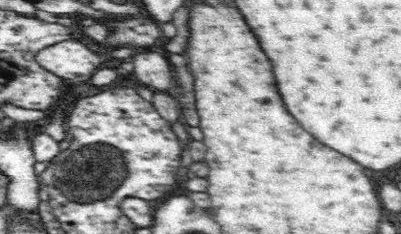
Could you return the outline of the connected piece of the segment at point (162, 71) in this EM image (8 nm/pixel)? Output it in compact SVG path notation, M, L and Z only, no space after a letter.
M142 49L132 58L132 64L138 84L150 86L156 92L169 92L174 85L170 64L160 52Z

